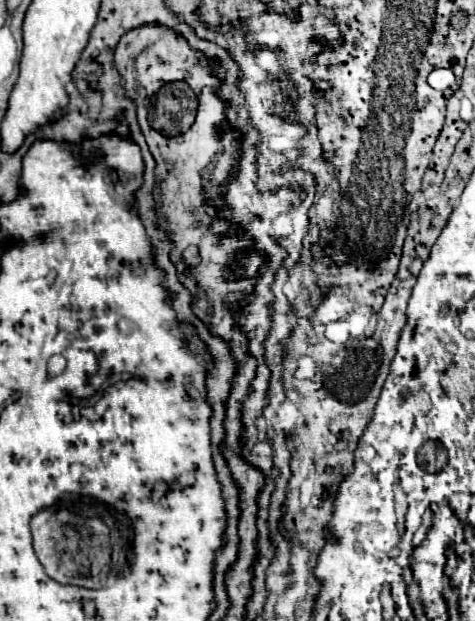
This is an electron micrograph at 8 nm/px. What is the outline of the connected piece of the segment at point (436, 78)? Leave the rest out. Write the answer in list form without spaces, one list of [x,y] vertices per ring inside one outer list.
[[[434,69],[428,75],[428,85],[434,89],[448,89],[450,85],[454,85],[454,73],[450,69]]]

